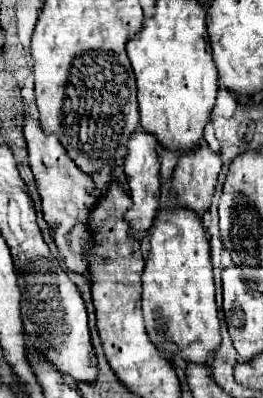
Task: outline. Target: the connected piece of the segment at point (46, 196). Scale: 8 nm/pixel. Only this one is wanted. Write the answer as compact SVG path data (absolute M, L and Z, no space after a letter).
M25 109L25 121L23 121L23 135L27 139L29 149L29 165L37 181L37 189L43 203L43 217L55 237L57 249L65 261L65 265L75 271L87 275L87 259L83 257L91 249L91 237L87 233L87 215L89 209L99 199L101 191L93 185L91 175L83 173L71 157L67 157L67 151L63 149L63 143L59 137L43 133L43 127L37 119L29 115Z

